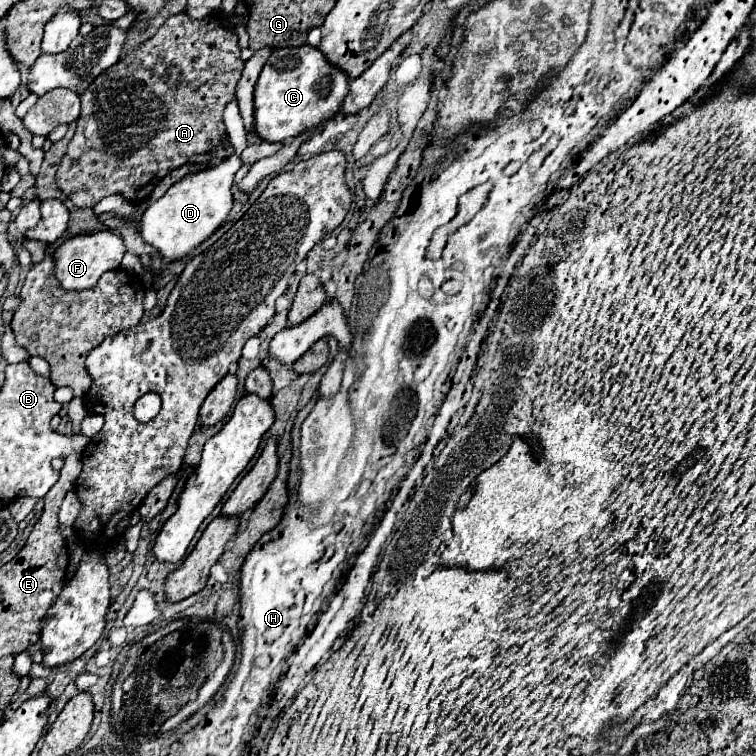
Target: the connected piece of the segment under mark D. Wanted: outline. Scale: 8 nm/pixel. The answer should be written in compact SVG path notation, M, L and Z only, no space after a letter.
M236 99L232 103L228 103L228 109L224 111L224 125L226 125L228 137L236 149L234 155L216 167L208 167L200 173L180 179L156 203L152 203L144 213L144 219L140 225L140 235L144 237L144 241L148 245L156 247L162 253L162 257L166 257L166 259L178 259L178 257L188 255L194 247L198 247L202 241L206 241L220 227L220 223L232 209L234 199L232 199L230 187L234 183L236 171L242 167L242 161L238 159L238 155L248 145L244 121L240 117Z

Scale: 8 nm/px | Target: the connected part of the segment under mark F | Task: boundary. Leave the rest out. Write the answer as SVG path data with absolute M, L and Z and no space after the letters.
M98 231L98 233L92 233L92 235L68 237L58 245L58 249L54 253L56 279L68 291L70 289L74 289L74 291L90 289L98 283L102 273L114 271L114 269L120 267L124 253L126 253L126 245L124 245L120 233L116 233L116 231Z

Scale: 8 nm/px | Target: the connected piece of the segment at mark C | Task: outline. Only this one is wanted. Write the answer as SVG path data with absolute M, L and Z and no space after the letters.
M310 45L274 49L254 87L254 131L268 143L282 143L334 117L346 95L346 73L328 65L328 59L320 49Z

